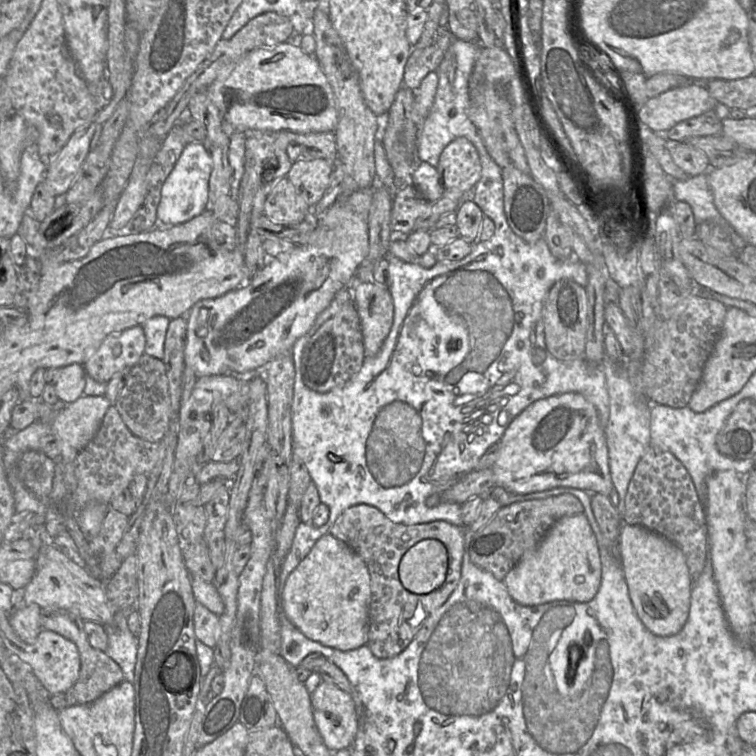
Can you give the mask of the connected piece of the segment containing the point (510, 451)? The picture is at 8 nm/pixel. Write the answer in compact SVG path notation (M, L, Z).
M574 392L537 400L518 414L500 440L500 450L491 469L494 485L516 494L571 487L609 496L614 489L605 430L600 425L598 413L583 395Z

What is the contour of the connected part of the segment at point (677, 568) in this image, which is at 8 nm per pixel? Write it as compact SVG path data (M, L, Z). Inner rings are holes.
M623 523L620 551L629 595L642 623L658 636L677 634L687 621L693 589L682 550L653 531L639 525Z

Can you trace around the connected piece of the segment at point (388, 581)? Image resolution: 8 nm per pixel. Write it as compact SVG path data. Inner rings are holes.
M356 504L340 513L329 534L350 546L367 566L371 590L367 646L378 658L397 656L409 645L428 616L456 589L461 577L465 528L444 520L404 525L388 519L374 506ZM424 539L436 539L444 544L448 553L447 574L438 589L428 594L414 594L403 587L398 568L405 552Z

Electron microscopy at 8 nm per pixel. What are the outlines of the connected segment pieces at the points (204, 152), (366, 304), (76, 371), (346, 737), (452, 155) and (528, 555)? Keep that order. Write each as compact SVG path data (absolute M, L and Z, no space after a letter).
M202 142L186 143L161 190L157 217L161 226L182 224L200 215L209 202L209 178L212 171L210 153Z
M362 282L352 290L359 314L365 357L375 356L391 330L394 318L393 300L388 286Z
M70 364L59 367L56 381L52 384L60 401L71 403L76 401L83 394L86 385L86 373L83 365Z
M322 681L312 693L311 702L315 725L327 748L350 748L358 730L353 697L335 684Z
M465 137L456 138L444 148L436 168L443 196L452 200L471 192L482 171L478 152Z
M584 513L564 516L548 530L541 542L524 553L506 574L504 583L510 597L524 606L552 601L589 602L601 583L602 565L595 534Z

